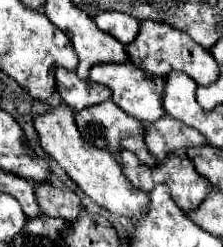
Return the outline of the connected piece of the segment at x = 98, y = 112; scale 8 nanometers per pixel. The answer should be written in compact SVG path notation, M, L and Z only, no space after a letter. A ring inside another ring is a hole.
M112 99L78 111L76 125L82 137L100 149L110 149L112 153L128 149L136 155L138 151L146 155L142 123L124 113Z

